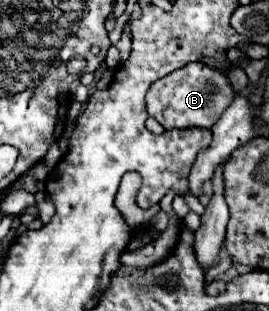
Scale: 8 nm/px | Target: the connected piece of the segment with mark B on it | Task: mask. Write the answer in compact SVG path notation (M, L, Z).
M190 62L180 70L156 80L146 94L146 108L152 118L156 118L166 130L204 126L210 128L224 114L226 106L234 100L234 90L228 76L222 70L210 68L204 62Z

